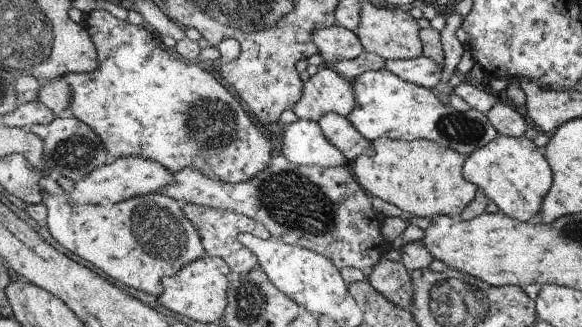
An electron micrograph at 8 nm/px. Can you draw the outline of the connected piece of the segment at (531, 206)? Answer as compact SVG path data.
M498 135L467 156L463 176L484 192L500 212L521 222L530 221L534 215L541 213L541 203L553 182L553 173L543 149L526 136L513 138Z

